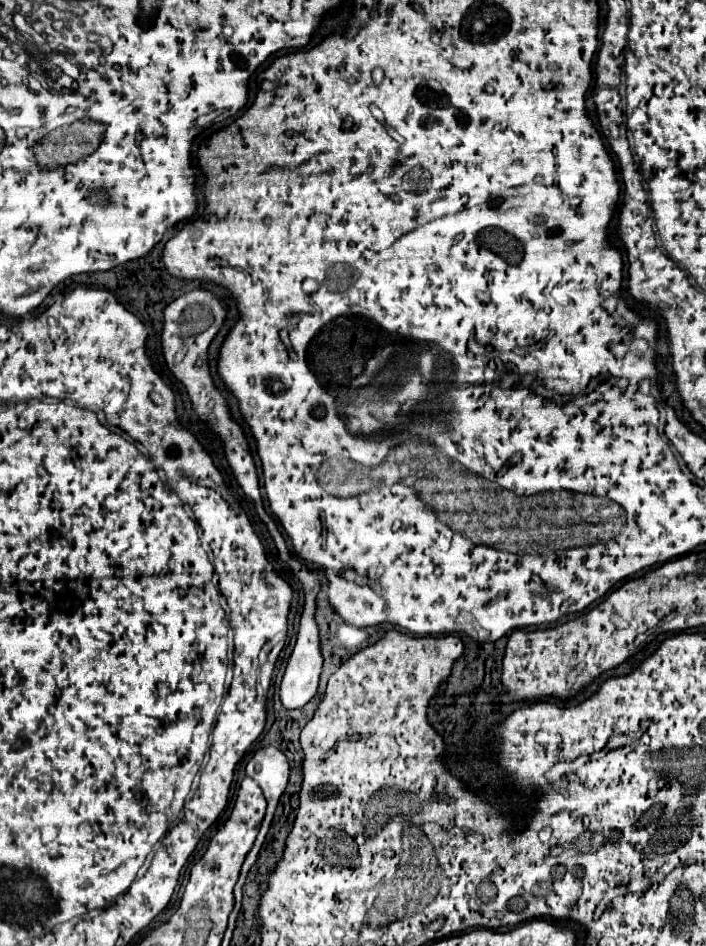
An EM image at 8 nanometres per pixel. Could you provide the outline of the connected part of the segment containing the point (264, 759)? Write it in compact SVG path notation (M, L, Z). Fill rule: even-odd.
M275 746L257 750L253 758L247 762L245 772L263 790L267 798L267 812L275 812L277 802L289 780L289 764L283 752L277 750Z

